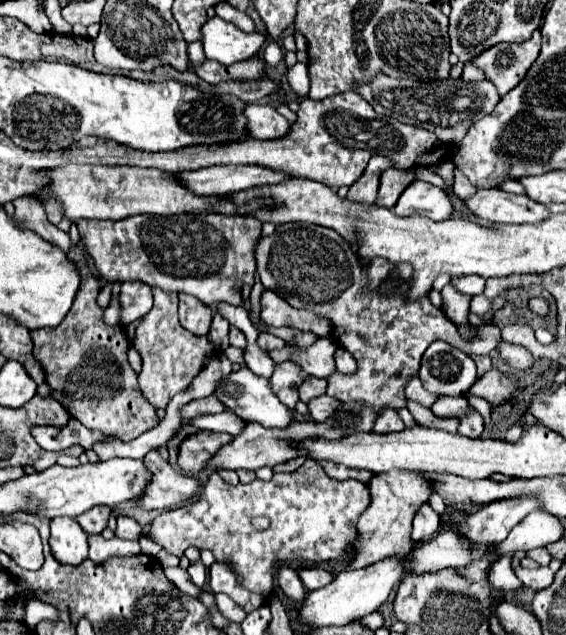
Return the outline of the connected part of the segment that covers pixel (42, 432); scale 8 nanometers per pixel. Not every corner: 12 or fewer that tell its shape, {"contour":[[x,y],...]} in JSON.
{"contour":[[76,419],[64,427],[32,427],[32,437],[46,451],[72,445],[92,449],[108,439]]}

